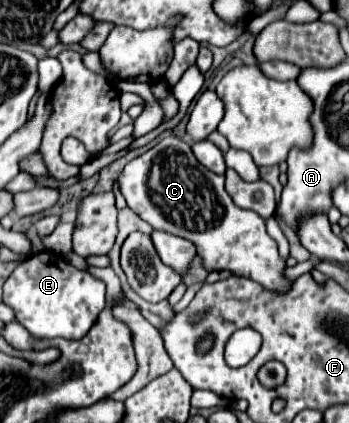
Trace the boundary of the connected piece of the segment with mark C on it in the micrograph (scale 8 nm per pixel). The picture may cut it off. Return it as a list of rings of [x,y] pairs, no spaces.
[[[176,135],[164,137],[144,155],[132,159],[118,177],[122,195],[132,211],[146,219],[154,229],[190,239],[198,247],[210,271],[234,271],[266,289],[286,291],[288,281],[282,277],[286,267],[278,255],[276,241],[266,233],[266,221],[254,213],[240,209],[224,191],[224,175],[216,175],[202,167],[192,147]]]

